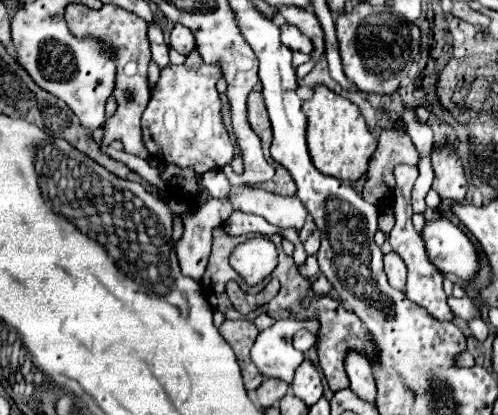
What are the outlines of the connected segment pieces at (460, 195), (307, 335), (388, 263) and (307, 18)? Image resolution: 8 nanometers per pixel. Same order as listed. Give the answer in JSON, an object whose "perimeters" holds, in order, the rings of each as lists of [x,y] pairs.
{"perimeters":[[[[450,149],[432,151],[432,165],[434,165],[432,189],[436,189],[444,201],[462,201],[466,197],[468,187],[456,153]]],[[[300,329],[298,333],[296,333],[296,337],[294,337],[294,347],[298,349],[298,351],[308,351],[312,345],[316,343],[316,337],[310,333],[310,331],[306,331],[306,329]]],[[[394,251],[384,255],[384,271],[388,275],[388,281],[396,289],[404,291],[404,285],[406,285],[406,265],[404,265],[404,261]]],[[[280,7],[278,13],[286,19],[286,23],[296,25],[306,37],[312,39],[312,43],[316,47],[314,61],[318,61],[318,57],[324,55],[324,33],[320,29],[316,15],[310,9],[304,9],[304,7]]]]}

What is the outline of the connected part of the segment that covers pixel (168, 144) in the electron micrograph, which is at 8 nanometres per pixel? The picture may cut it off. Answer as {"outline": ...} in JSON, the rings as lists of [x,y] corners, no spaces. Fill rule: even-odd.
{"outline":[[[192,49],[192,53],[186,57],[182,65],[166,65],[160,71],[160,79],[152,89],[152,99],[142,115],[142,129],[148,133],[146,147],[150,155],[154,155],[158,161],[172,163],[178,167],[188,167],[198,173],[210,171],[210,169],[220,169],[226,163],[232,161],[234,157],[234,143],[230,139],[230,133],[224,127],[222,121],[222,101],[220,93],[216,91],[216,81],[222,77],[220,65],[208,65],[202,61],[200,53]]]}

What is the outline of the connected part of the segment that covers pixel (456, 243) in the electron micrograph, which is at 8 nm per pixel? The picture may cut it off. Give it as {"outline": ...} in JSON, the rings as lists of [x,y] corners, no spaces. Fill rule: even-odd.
{"outline":[[[446,219],[426,221],[422,229],[428,259],[440,269],[440,273],[454,273],[464,281],[470,281],[478,269],[478,255],[470,239]]]}

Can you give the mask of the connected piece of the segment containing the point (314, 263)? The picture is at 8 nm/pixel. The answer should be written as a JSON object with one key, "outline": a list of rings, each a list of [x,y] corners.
{"outline":[[[310,255],[310,257],[307,257],[306,261],[298,267],[298,273],[304,278],[310,278],[317,275],[319,272],[320,270],[316,255]]]}

